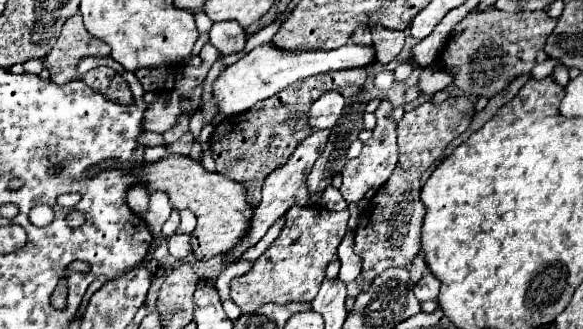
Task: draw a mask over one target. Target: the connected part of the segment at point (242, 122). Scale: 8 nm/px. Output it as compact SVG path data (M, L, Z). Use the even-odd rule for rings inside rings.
M362 67L356 69L344 69L344 71L334 71L334 73L324 73L316 77L308 77L304 81L298 81L296 85L290 85L288 89L276 93L276 97L268 97L260 101L260 105L254 105L248 109L248 113L238 113L232 117L226 117L222 123L216 125L214 135L210 137L210 149L214 151L214 161L216 161L216 171L226 175L232 181L242 183L248 189L248 203L256 207L260 203L260 189L264 179L284 165L288 157L292 155L294 147L312 133L312 127L308 125L304 113L308 111L308 105L318 99L324 91L336 89L344 97L354 97L364 81L366 81L366 71ZM270 135L278 135L278 139L270 145L268 139Z

